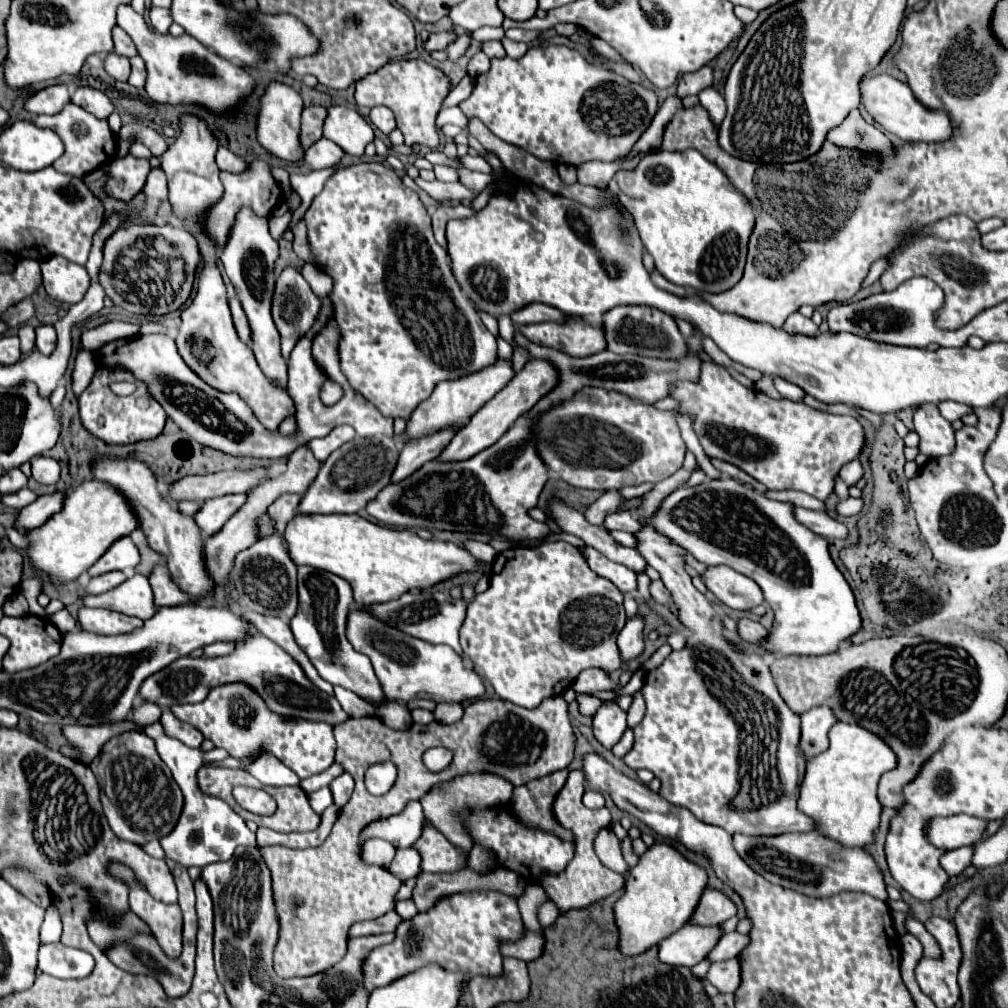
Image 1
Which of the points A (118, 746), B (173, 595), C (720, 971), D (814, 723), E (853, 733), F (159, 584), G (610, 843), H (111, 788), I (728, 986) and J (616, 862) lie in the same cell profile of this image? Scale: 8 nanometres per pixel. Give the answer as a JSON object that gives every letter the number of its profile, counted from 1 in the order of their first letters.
{"A":1,"B":2,"C":3,"D":4,"E":5,"F":2,"G":6,"H":1,"I":3,"J":6}

